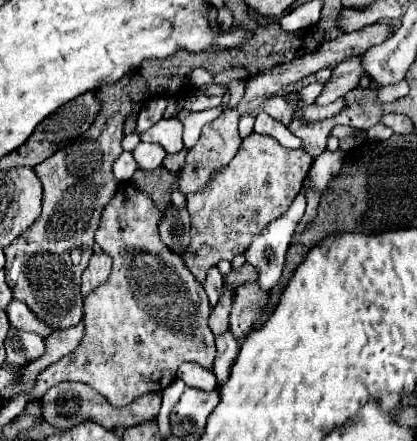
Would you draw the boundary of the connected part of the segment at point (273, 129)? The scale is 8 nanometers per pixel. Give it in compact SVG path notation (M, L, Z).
M261 112L255 118L255 132L259 132L259 134L277 134L277 124L279 124L277 120L273 120L273 118L269 118L269 114Z

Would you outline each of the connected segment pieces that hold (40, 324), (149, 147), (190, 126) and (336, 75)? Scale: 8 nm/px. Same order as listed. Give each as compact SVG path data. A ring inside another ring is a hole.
M13 300L7 308L7 316L9 316L9 322L13 328L17 330L29 330L29 332L37 332L41 336L49 336L51 328L43 322L43 320L37 320L37 316L33 316L33 312L19 300Z
M139 142L137 148L133 150L133 156L139 164L141 170L155 170L163 164L167 152L161 144L153 144L153 142Z
M217 106L217 108L211 108L211 110L201 110L201 112L189 112L189 110L181 110L177 116L179 120L183 120L183 126L185 126L185 132L183 132L183 146L187 150L191 150L199 138L199 132L205 124L213 122L217 116L223 114L223 108Z
M353 56L345 62L341 62L337 68L333 68L333 74L329 78L329 82L323 86L323 92L317 96L315 104L317 106L327 106L331 102L335 102L337 98L345 96L349 90L359 86L359 76L365 70L361 68L361 60L359 56Z

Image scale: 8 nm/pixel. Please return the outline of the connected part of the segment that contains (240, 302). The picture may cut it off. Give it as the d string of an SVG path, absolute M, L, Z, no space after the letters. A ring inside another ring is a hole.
M255 282L245 284L237 290L231 318L229 318L229 332L237 340L243 340L245 334L253 328L253 320L259 316L261 308L267 304L267 298L269 294L261 292L261 288L257 288Z

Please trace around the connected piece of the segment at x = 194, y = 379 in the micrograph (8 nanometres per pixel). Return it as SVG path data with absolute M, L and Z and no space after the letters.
M183 362L179 366L179 372L177 372L177 378L181 378L187 386L191 388L201 388L205 392L211 392L215 386L217 386L217 380L215 380L215 374L195 362Z

